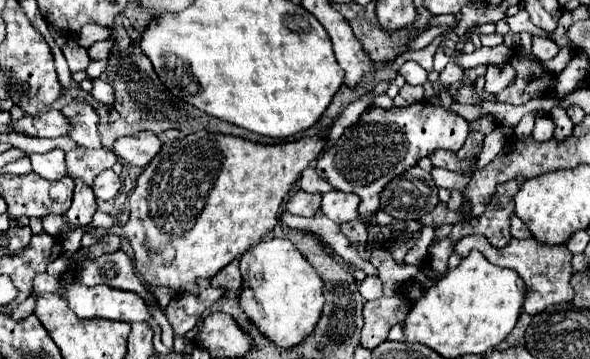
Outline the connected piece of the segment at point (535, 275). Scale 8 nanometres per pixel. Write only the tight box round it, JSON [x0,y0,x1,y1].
[456,235,574,315]

